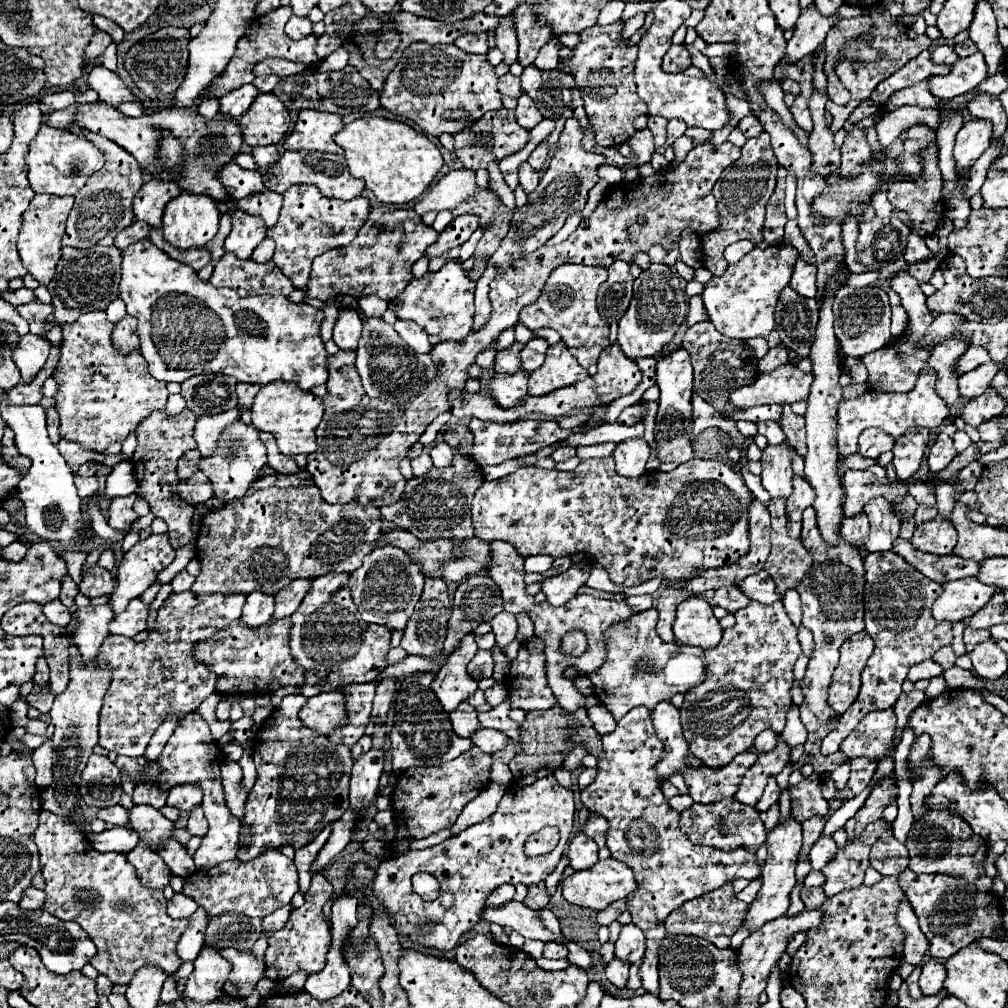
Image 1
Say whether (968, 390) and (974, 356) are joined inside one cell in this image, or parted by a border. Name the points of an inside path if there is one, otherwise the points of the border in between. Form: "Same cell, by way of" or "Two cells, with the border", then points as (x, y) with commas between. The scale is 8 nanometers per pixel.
Two cells, with the border (960, 376), (962, 374), (967, 373), (967, 371), (973, 371), (973, 369), (980, 367), (982, 364), (992, 362)

